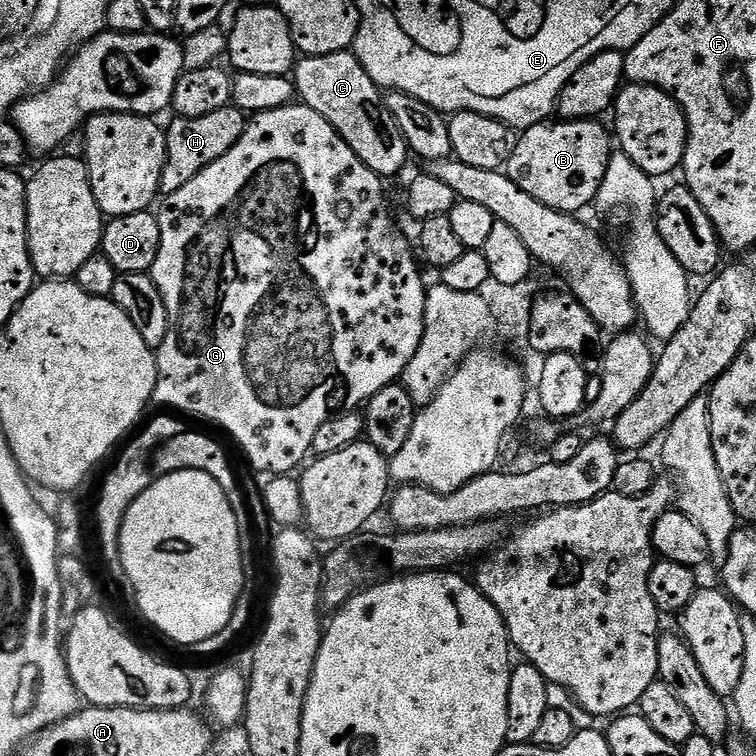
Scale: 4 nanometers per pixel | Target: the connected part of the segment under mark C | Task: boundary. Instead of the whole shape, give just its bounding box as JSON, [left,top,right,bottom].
[294,52,410,177]

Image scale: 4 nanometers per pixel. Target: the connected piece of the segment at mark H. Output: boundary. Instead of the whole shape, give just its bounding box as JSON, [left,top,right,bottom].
[159,107,246,197]

